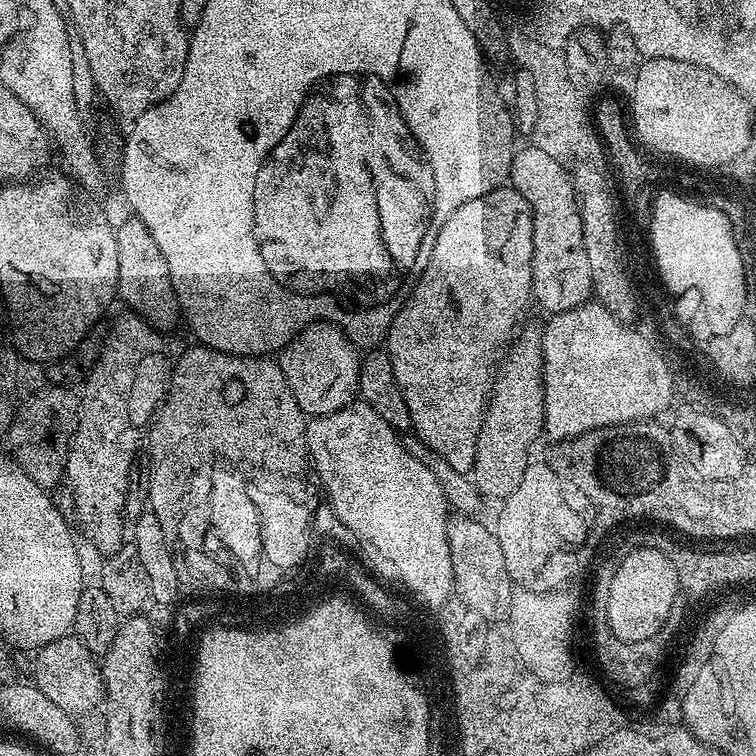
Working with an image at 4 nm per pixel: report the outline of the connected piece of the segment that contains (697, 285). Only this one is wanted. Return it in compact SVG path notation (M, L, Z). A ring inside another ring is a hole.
M664 192L660 200L651 202L655 213L656 271L669 293L697 292L704 303L704 320L712 336L726 335L733 321L740 317L742 305L742 273L739 251L733 247L732 228L723 213L709 206L699 208L692 200L683 200L672 192Z

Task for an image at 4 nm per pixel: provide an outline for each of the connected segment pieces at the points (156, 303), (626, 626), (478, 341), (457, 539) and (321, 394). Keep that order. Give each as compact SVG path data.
M132 214L116 228L118 242L118 282L116 290L119 299L129 304L131 311L140 316L147 324L157 330L172 328L181 323L182 313L178 294L174 290L174 282L170 282L170 266L166 266L166 258L162 250L158 250L158 242L154 242L154 234L142 222L140 217Z
M636 552L636 556L628 556L628 564L620 568L616 575L616 584L612 584L612 628L616 628L619 636L624 640L646 642L654 638L662 630L664 623L674 615L672 608L676 604L676 594L681 591L676 576L672 576L672 568L664 556L656 556L656 552Z
M501 186L482 194L482 198L462 202L462 206L446 218L442 230L438 230L430 250L430 262L426 262L418 282L388 331L386 351L390 366L394 366L394 378L398 378L398 390L402 390L402 398L406 398L410 410L411 431L422 443L430 446L434 454L442 454L442 458L459 472L471 473L474 466L480 427L484 425L484 410L494 383L492 367L512 331L514 336L521 327L520 319L527 314L528 303L533 303L533 258L532 211L516 188Z
M462 516L451 525L453 560L456 562L457 579L460 580L461 595L476 600L477 615L498 617L504 615L504 609L508 603L508 580L506 570L506 557L502 554L502 546L498 546L498 541L492 540L489 533L489 525L483 524L480 518Z
M327 320L305 326L278 353L282 374L298 406L310 418L334 414L357 399L361 359L357 345L349 340L344 330Z

